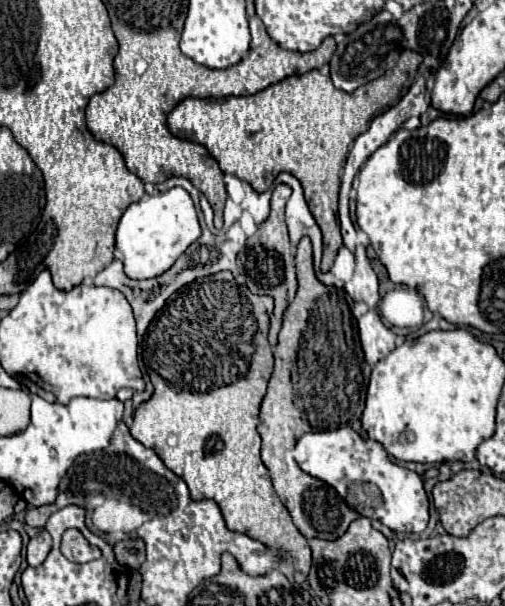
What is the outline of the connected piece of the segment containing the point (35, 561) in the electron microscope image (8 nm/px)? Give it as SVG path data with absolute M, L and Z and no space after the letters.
M41 530L35 538L27 544L27 562L29 566L39 566L52 548L52 537L47 530Z

